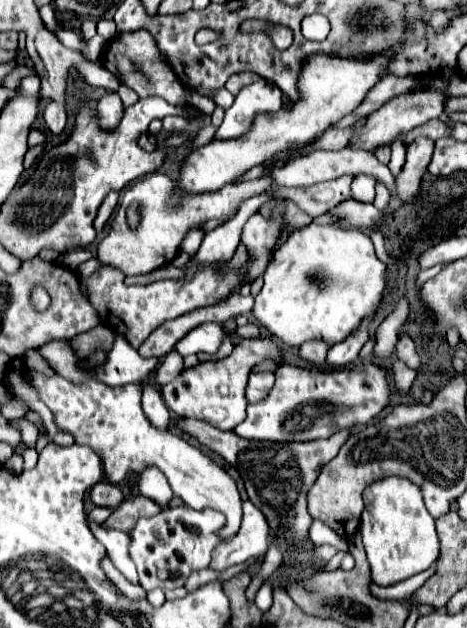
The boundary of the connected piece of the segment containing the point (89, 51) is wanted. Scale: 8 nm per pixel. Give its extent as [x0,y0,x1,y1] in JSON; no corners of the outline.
[83,34,107,62]

